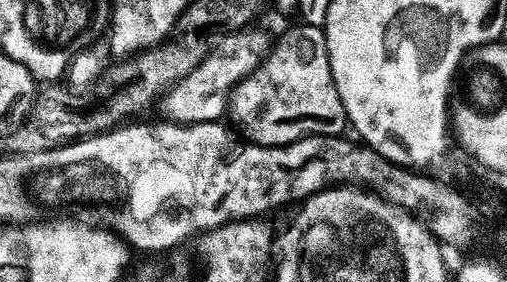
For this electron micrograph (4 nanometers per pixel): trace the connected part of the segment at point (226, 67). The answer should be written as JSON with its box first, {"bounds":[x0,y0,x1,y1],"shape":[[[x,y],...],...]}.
{"bounds":[166,28,272,124],"shape":[[[250,28],[247,30],[239,31],[236,36],[236,40],[239,40],[239,42],[234,43],[230,48],[230,53],[228,52],[222,52],[220,54],[216,54],[216,52],[210,52],[206,56],[206,60],[202,60],[202,64],[198,64],[198,68],[194,68],[194,72],[190,72],[190,76],[186,76],[181,80],[177,86],[173,86],[171,90],[168,91],[166,95],[166,101],[168,101],[168,114],[167,117],[171,119],[173,123],[176,124],[187,124],[190,122],[215,122],[219,121],[224,115],[222,115],[224,112],[227,113],[230,99],[231,99],[231,93],[235,89],[235,86],[241,82],[246,76],[250,74],[254,70],[254,68],[257,67],[258,63],[261,61],[261,59],[271,50],[272,47],[272,36],[269,36],[268,33],[262,31],[262,30],[252,30],[256,28]]]}

